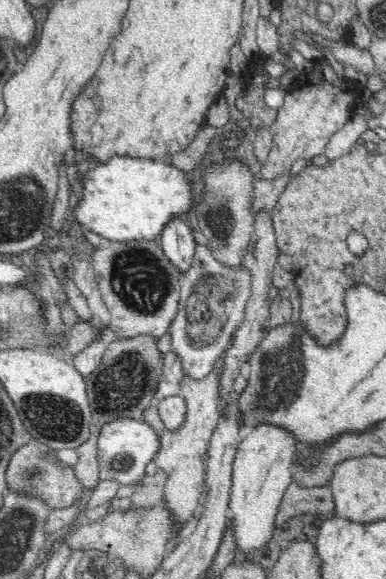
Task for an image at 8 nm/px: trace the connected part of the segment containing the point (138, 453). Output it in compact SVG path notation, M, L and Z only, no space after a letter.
M121 418L102 426L96 448L101 479L116 479L120 484L134 484L139 481L142 485L147 477L144 476L145 464L150 459L155 459L156 453L160 451L160 436L152 426L142 420Z

